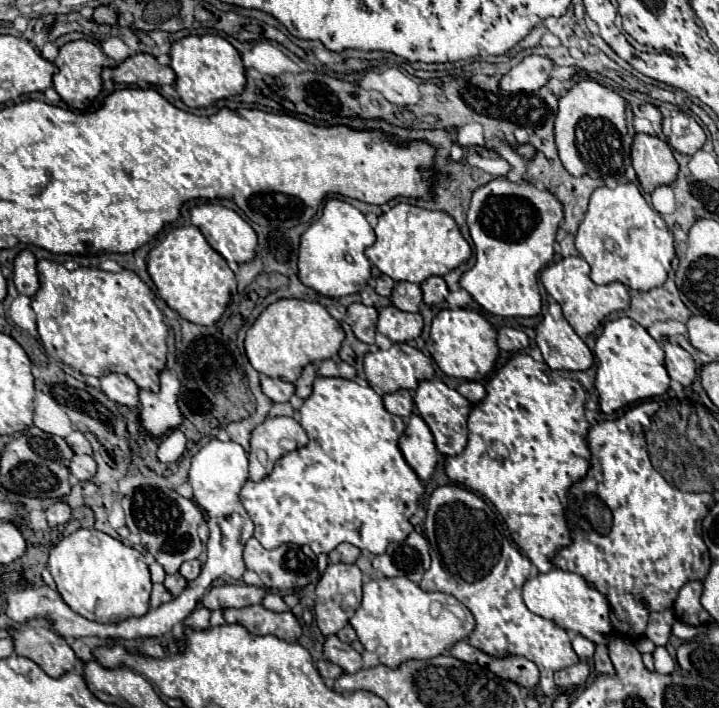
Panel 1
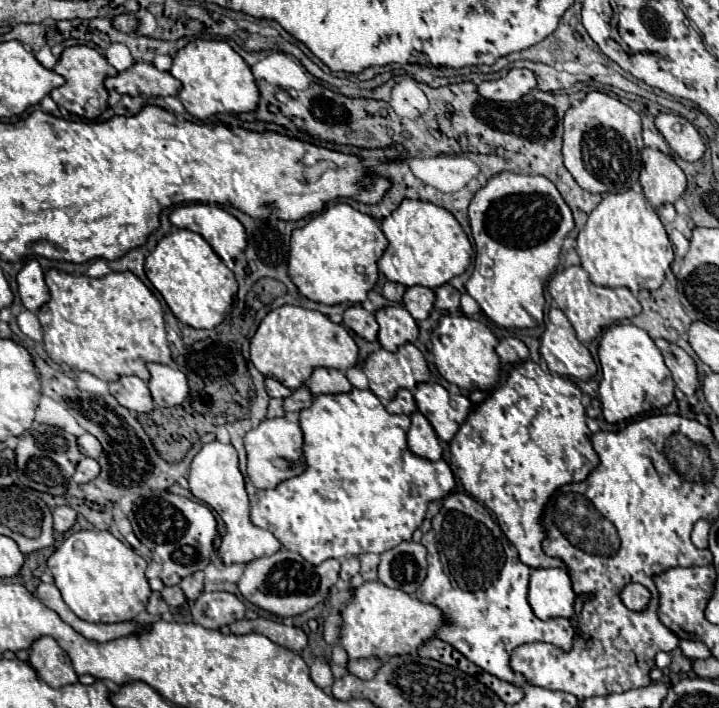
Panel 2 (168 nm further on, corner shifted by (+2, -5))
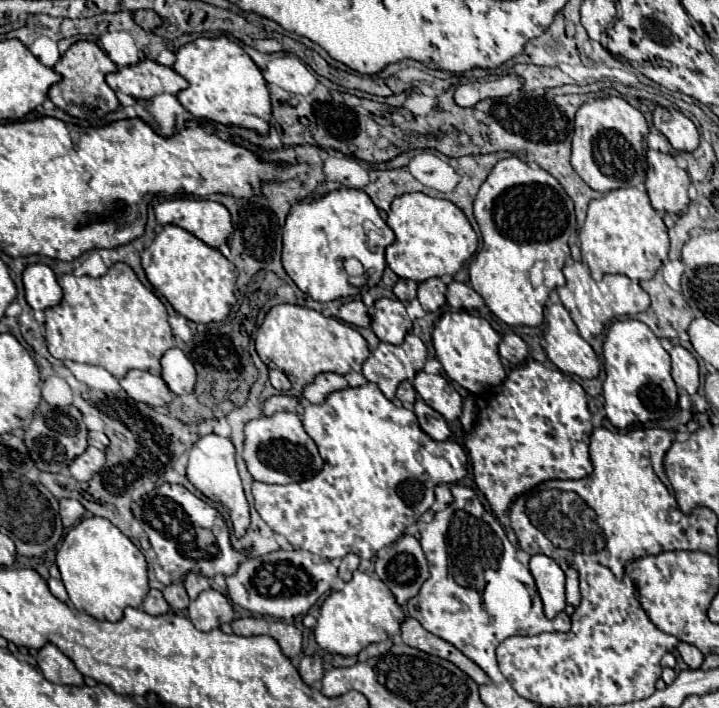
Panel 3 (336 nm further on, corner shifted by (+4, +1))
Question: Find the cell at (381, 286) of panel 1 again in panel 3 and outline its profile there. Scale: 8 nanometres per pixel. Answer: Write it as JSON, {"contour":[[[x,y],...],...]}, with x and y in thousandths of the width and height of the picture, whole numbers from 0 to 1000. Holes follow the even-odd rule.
{"contour":[[[558,393],[558,395],[549,401],[547,412],[549,412],[549,418],[552,418],[558,427],[569,427],[569,424],[574,424],[574,421],[580,418],[580,404],[583,404],[580,398]]]}

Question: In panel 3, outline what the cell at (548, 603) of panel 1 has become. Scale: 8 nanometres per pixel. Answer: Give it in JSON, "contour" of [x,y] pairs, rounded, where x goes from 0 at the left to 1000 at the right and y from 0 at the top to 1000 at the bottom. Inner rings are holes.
{"contour":[[[741,782],[736,791],[736,808],[744,816],[755,862],[761,873],[772,873],[786,862],[786,811],[777,797],[758,782]]]}

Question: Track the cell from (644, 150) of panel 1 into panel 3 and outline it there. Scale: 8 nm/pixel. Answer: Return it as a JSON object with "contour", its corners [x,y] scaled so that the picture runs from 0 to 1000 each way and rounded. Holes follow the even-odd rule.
{"contour":[[[900,215],[900,274],[905,282],[905,291],[917,299],[936,299],[950,302],[958,291],[958,263],[961,251],[958,246],[942,234],[939,223],[933,218]]]}

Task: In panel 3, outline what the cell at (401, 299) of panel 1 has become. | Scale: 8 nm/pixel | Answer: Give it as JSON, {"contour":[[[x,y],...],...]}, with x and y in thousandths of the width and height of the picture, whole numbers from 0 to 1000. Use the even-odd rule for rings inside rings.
{"contour":[[[599,393],[583,401],[580,421],[594,441],[605,441],[622,427],[619,415],[622,415],[622,401],[613,393]]]}

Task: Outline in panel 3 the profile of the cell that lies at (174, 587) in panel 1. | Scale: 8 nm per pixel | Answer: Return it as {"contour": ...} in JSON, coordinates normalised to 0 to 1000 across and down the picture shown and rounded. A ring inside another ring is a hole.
{"contour":[[[243,825],[241,828],[229,828],[227,831],[227,842],[229,842],[229,847],[235,850],[235,856],[241,862],[257,862],[263,856],[263,842],[260,842],[255,828],[243,828]]]}

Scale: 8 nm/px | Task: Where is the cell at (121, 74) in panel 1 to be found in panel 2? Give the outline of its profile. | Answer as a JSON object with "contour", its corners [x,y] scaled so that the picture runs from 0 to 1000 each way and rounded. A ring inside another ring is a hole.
{"contour":[[[188,88],[160,110],[146,110],[146,124],[179,136],[243,136],[252,124],[252,116],[235,102],[218,99],[213,90]]]}

